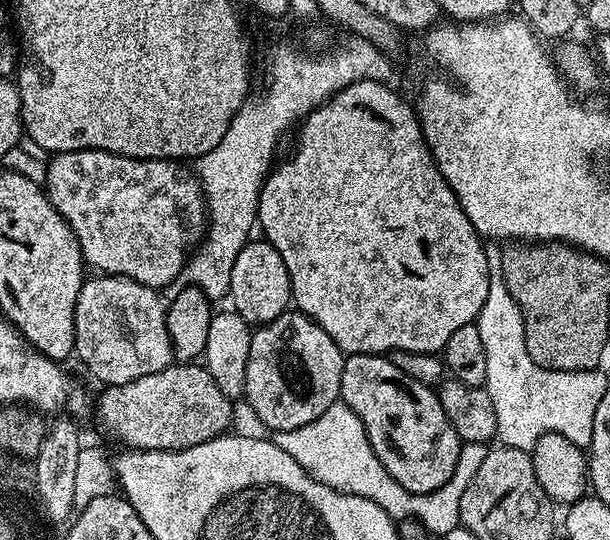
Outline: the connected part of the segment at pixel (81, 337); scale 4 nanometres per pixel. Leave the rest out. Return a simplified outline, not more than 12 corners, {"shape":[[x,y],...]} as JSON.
{"shape":[[117,274],[89,277],[75,357],[104,386],[173,365],[166,306]]}

